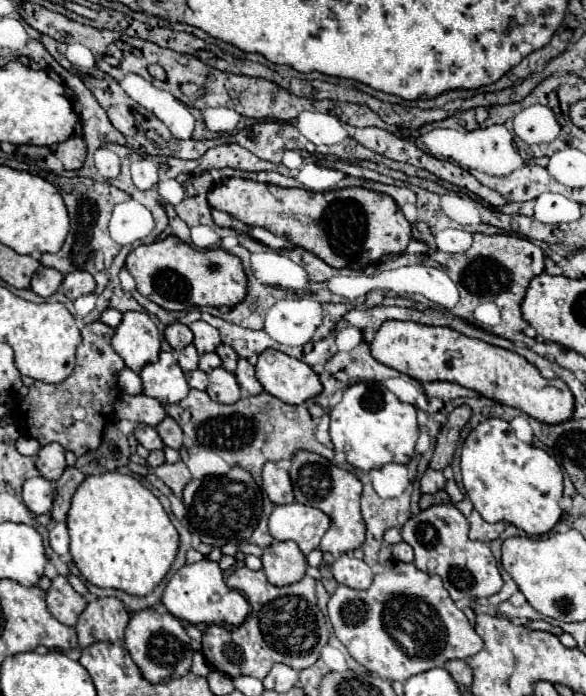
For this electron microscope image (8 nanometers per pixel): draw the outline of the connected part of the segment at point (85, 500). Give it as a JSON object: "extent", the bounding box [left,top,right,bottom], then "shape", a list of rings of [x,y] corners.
{"extent":[67,471,179,595],"shape":[[[119,471],[89,475],[75,491],[67,513],[71,557],[81,575],[97,587],[121,589],[129,595],[151,593],[171,569],[179,533],[159,499],[135,477]]]}

